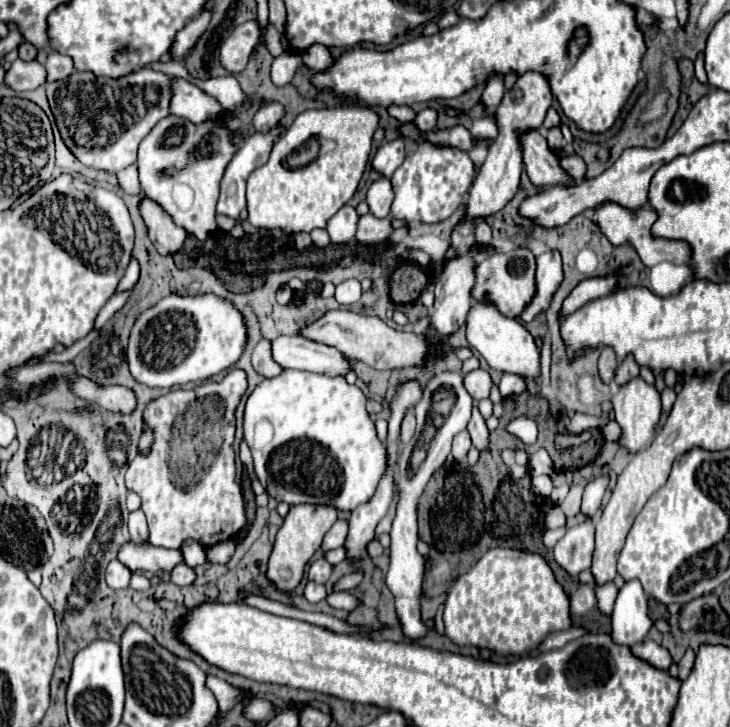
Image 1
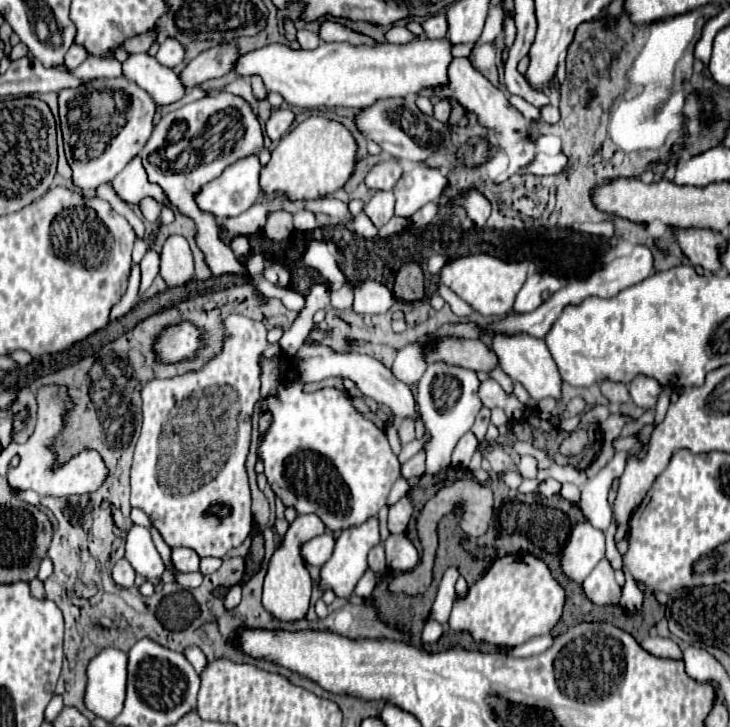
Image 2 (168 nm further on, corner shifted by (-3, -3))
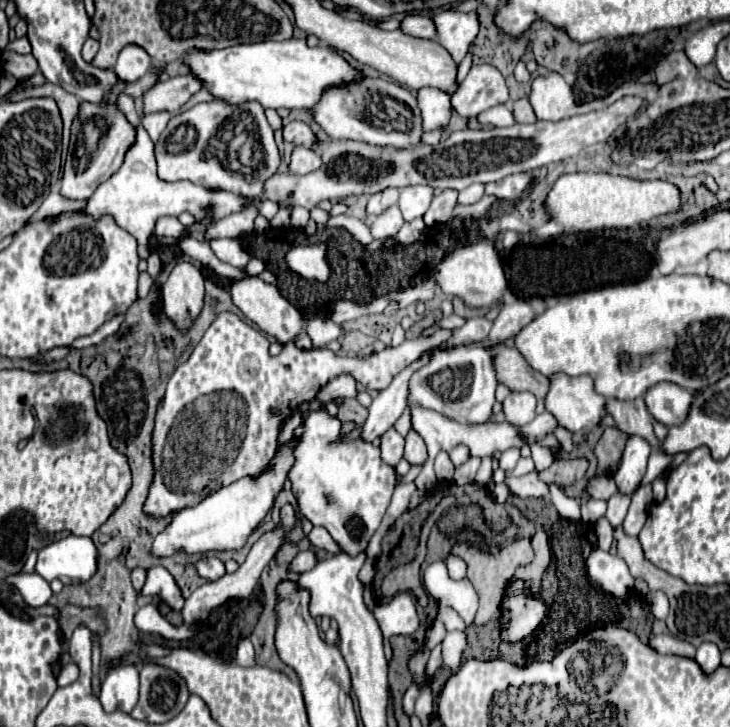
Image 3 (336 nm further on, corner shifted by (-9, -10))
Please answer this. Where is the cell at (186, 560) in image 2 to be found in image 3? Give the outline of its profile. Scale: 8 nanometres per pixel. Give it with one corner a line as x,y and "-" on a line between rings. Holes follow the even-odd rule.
205,557
195,567
197,567
197,573
209,581
217,581
225,575
225,565
217,557

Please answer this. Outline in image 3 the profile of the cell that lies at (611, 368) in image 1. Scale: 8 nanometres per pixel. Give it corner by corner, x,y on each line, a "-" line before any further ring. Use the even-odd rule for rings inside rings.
637,397
633,401
619,401
619,399
609,399
607,409
615,421
615,425
629,433
629,435
639,435
643,437
653,449
661,449
661,441
653,433
653,423
651,415
645,407
643,397

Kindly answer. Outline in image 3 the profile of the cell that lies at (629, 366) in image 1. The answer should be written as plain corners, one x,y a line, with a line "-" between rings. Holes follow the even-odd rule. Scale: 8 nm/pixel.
657,383
645,393
645,403
649,413
663,425
681,425
689,415
689,405
693,395
673,383

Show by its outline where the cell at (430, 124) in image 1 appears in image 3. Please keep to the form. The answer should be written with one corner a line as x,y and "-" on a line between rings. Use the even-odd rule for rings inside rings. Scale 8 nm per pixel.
493,65
471,67
457,93
453,93
453,109
463,117
477,117
489,107
509,101
509,91
503,75

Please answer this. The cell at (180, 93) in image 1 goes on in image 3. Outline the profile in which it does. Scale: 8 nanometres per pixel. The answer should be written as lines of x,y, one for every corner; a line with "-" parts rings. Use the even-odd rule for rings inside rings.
125,45
125,49
121,49
117,57
113,71
123,81
137,81
149,71
149,67
151,57
145,53
145,49
141,49
139,45

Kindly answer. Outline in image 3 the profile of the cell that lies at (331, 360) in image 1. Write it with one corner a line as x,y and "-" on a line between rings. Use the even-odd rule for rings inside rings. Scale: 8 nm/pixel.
413,405
413,407
411,407
411,423
413,423
413,429
415,429
415,431
423,437
423,441
427,443
428,459
414,481
418,489
426,492
432,490
438,484
433,464
435,455
437,455
439,451
451,451
451,449
457,447
457,445
467,445
467,447
471,449
471,455
473,455
473,457
491,457
495,451
501,451
501,453
503,453
503,451
507,451
507,449
511,449
511,447
521,449
523,445
531,445
531,443
535,443
535,441
543,439
545,435
555,433
555,429
559,427
557,419
555,419
549,411
543,411
543,413
535,415
535,419
533,419
529,425
523,425
523,427
509,425
509,421
497,423
495,419
485,421
485,425
457,425
457,421
449,421
447,417
435,413
435,411
431,411
431,409
423,409
423,407
419,407
419,405

